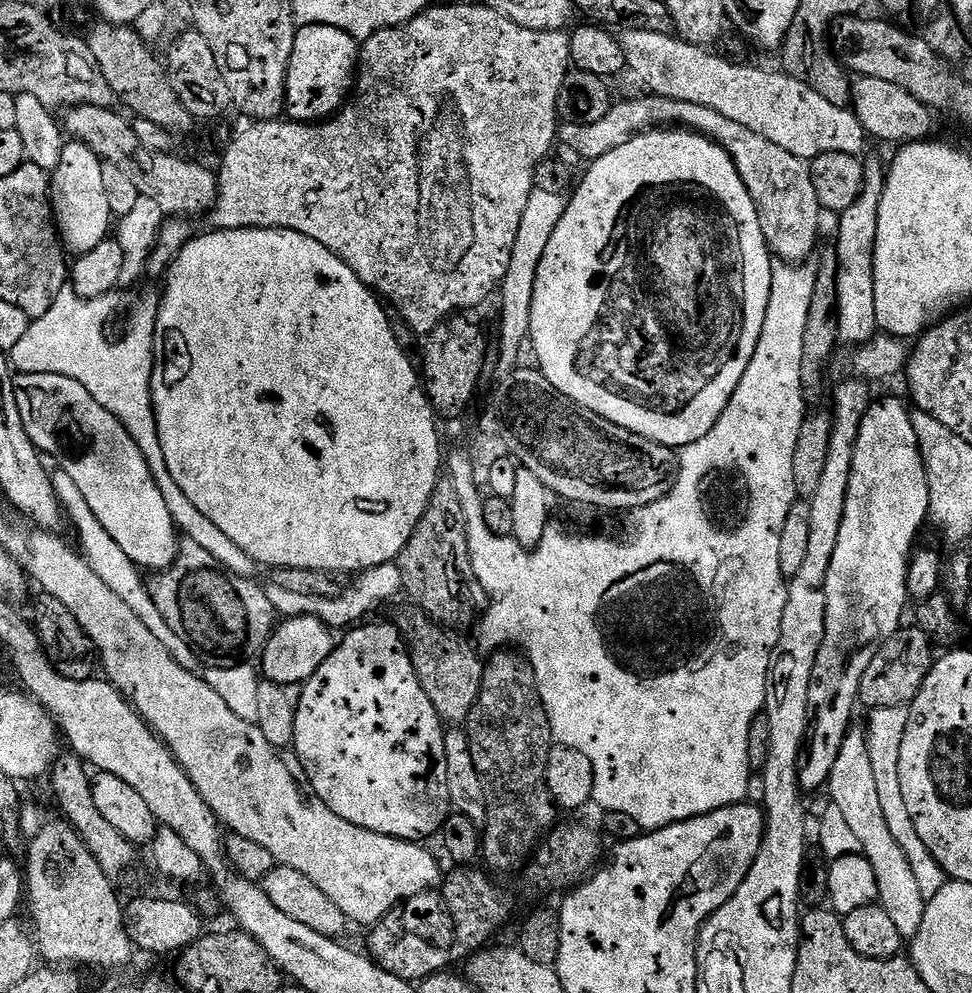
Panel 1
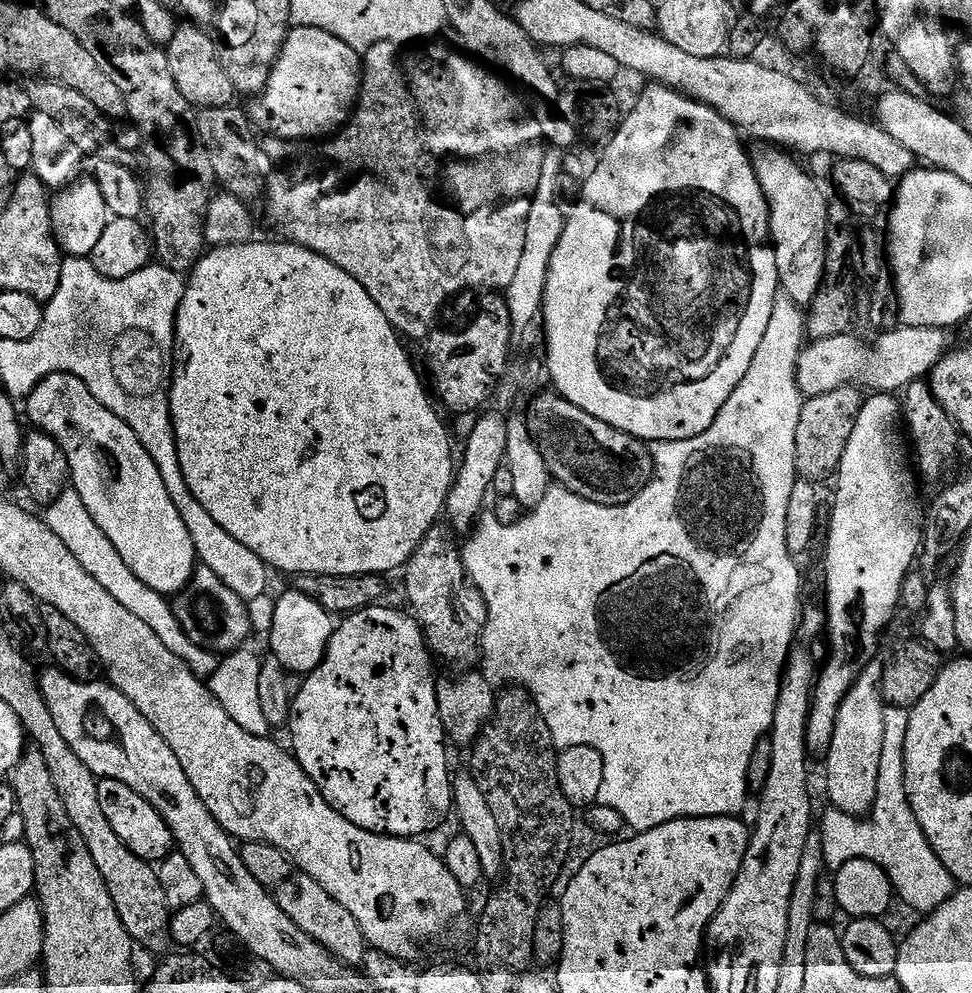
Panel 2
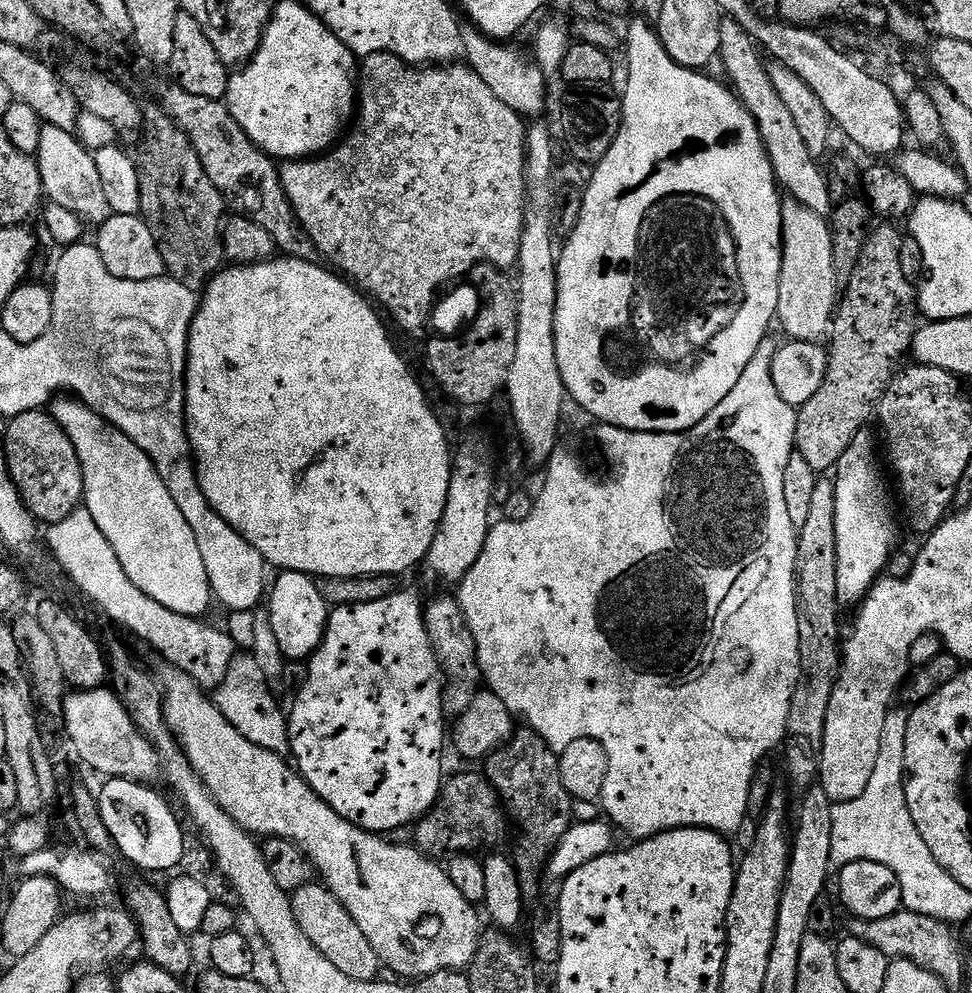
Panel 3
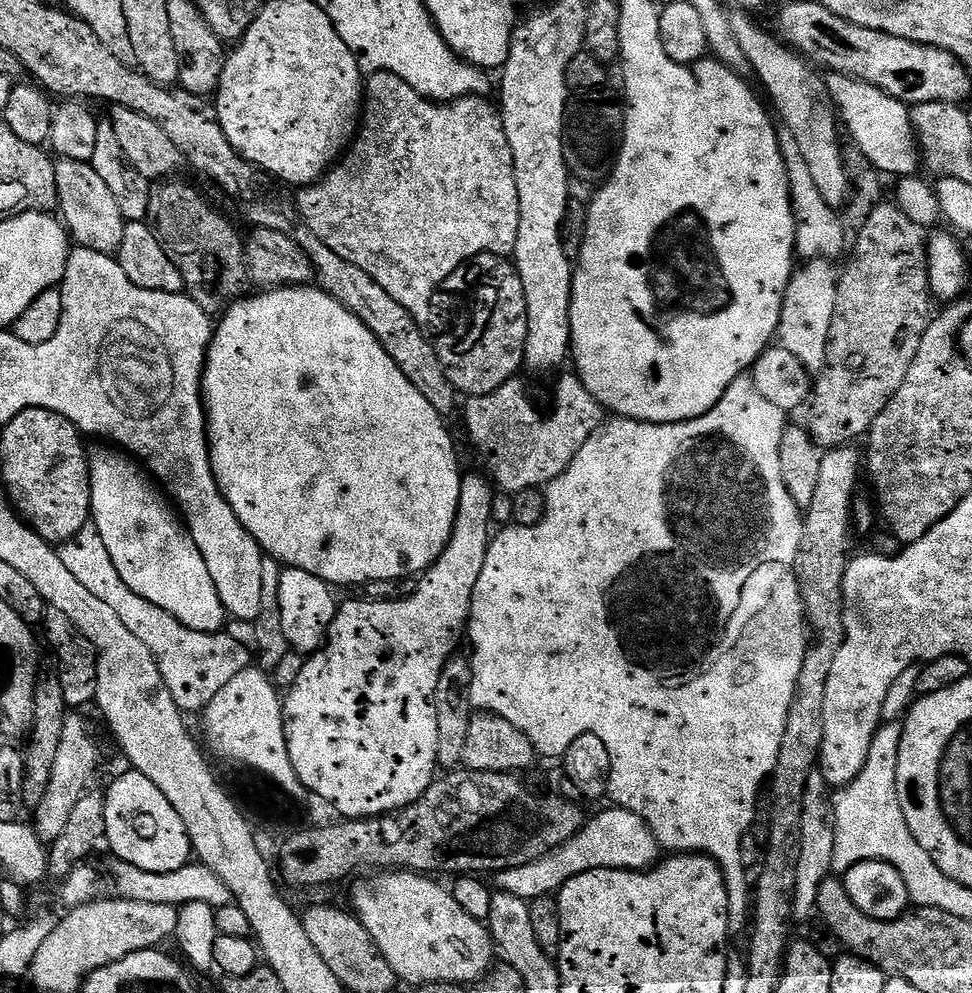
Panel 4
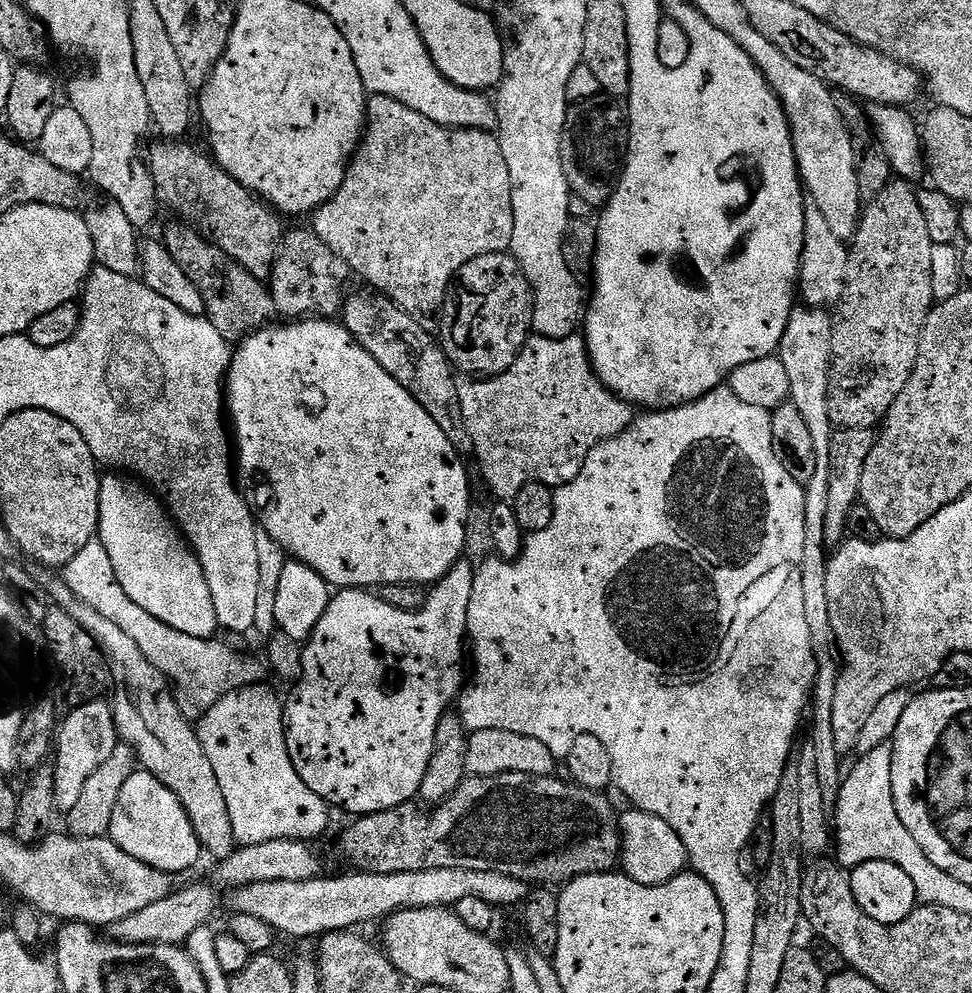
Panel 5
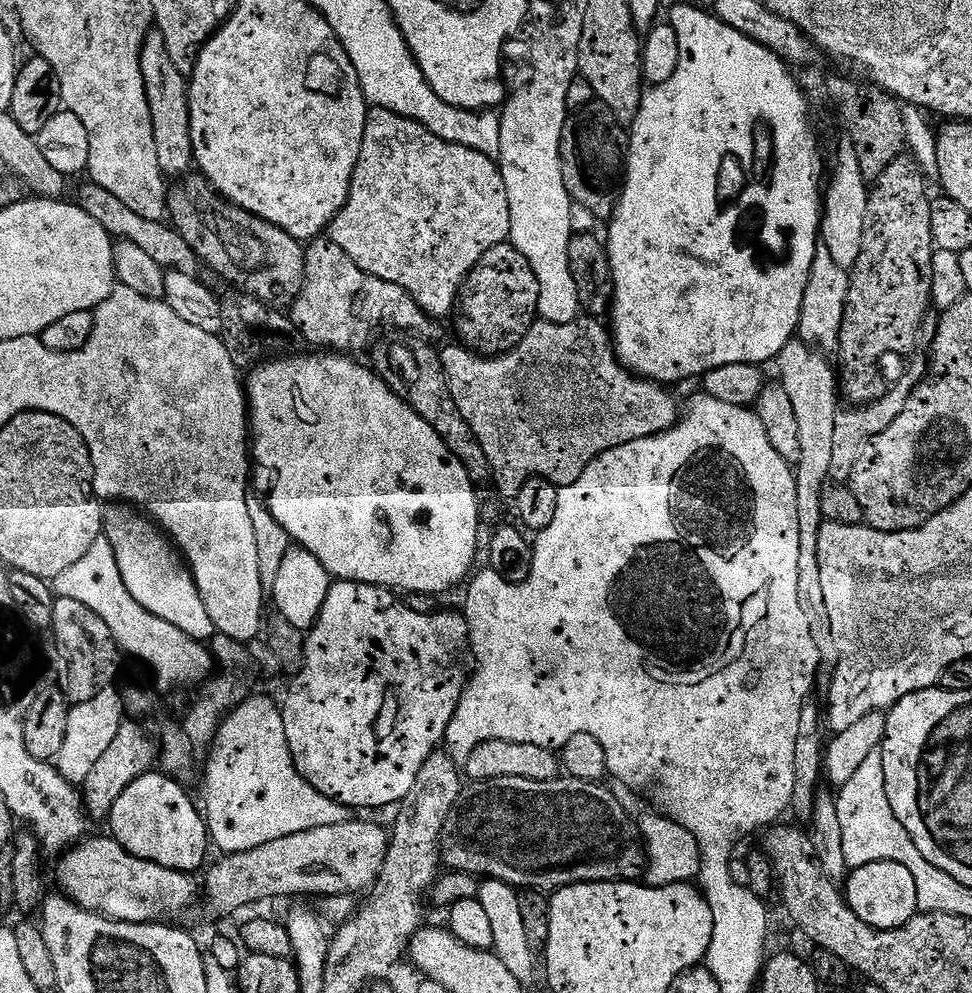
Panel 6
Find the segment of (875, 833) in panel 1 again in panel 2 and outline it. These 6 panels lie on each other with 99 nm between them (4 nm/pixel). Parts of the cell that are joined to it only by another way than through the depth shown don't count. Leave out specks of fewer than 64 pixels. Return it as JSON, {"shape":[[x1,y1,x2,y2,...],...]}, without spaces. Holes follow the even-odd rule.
{"shape":[[873,662,864,667,864,673,856,679,854,686,846,694,838,710,838,722,834,726,834,738,826,757,828,763,828,796,831,807,848,815,867,817,875,806,878,794,879,766,882,759,882,730,884,729,884,694,880,691,880,681,884,679,884,668]]}

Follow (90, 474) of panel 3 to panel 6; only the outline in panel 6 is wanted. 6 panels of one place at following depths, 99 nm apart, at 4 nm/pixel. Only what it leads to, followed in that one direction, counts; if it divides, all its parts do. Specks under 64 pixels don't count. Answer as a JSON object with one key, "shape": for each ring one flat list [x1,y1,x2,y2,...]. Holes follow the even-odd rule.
{"shape":[[120,502,109,503,103,509,102,536,114,550,118,574,122,574,126,590,134,594,134,602,150,610,150,614,170,622,170,626,178,626,178,630,190,638,201,642,212,639,212,619,210,614,206,614,206,606,191,570,184,557,170,543,169,537,147,515]]}

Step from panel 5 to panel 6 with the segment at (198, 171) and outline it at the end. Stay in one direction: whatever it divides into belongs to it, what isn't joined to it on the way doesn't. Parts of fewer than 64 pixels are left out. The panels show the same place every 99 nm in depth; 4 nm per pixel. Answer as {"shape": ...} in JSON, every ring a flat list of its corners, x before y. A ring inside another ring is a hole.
{"shape":[[188,174,169,187,166,216,176,232,186,238,201,265,205,269,213,268,236,287,233,289,265,302,287,301,297,295,306,268,306,252,301,241,231,204,204,176]]}

